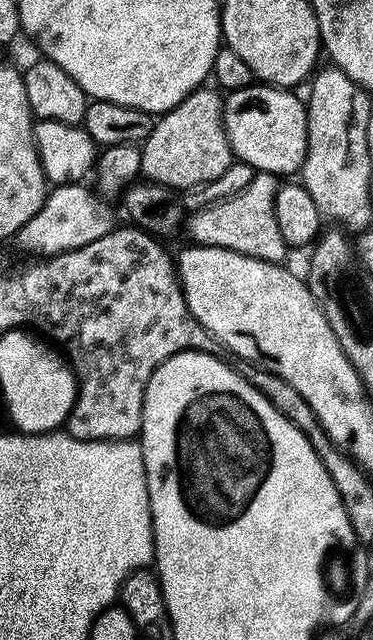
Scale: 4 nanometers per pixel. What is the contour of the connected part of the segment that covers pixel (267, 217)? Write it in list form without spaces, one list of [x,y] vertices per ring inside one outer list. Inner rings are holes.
[[[254,173],[246,187],[229,198],[206,205],[198,214],[190,213],[187,230],[194,243],[203,246],[222,246],[264,262],[284,263],[287,247],[279,236],[279,223],[275,220],[275,196],[279,185],[278,175]]]

